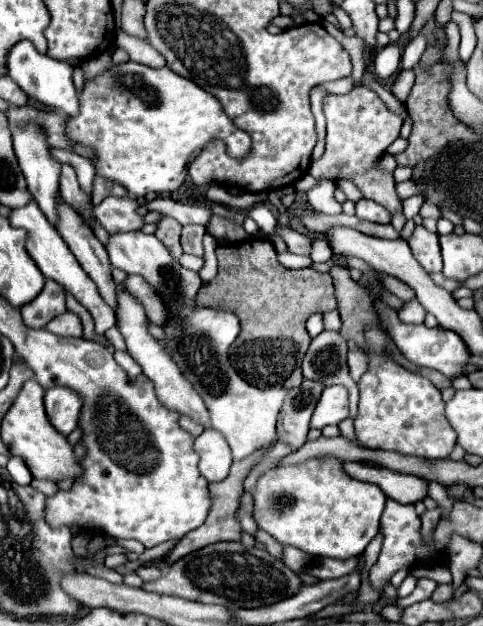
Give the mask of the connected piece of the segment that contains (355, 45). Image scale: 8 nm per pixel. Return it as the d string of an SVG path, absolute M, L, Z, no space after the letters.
M326 20L323 21L322 25L349 52L353 65L352 78L354 80L354 86L360 85L365 70L364 53L370 51L370 48L356 35L349 38L341 35L341 32L333 29L334 25Z

